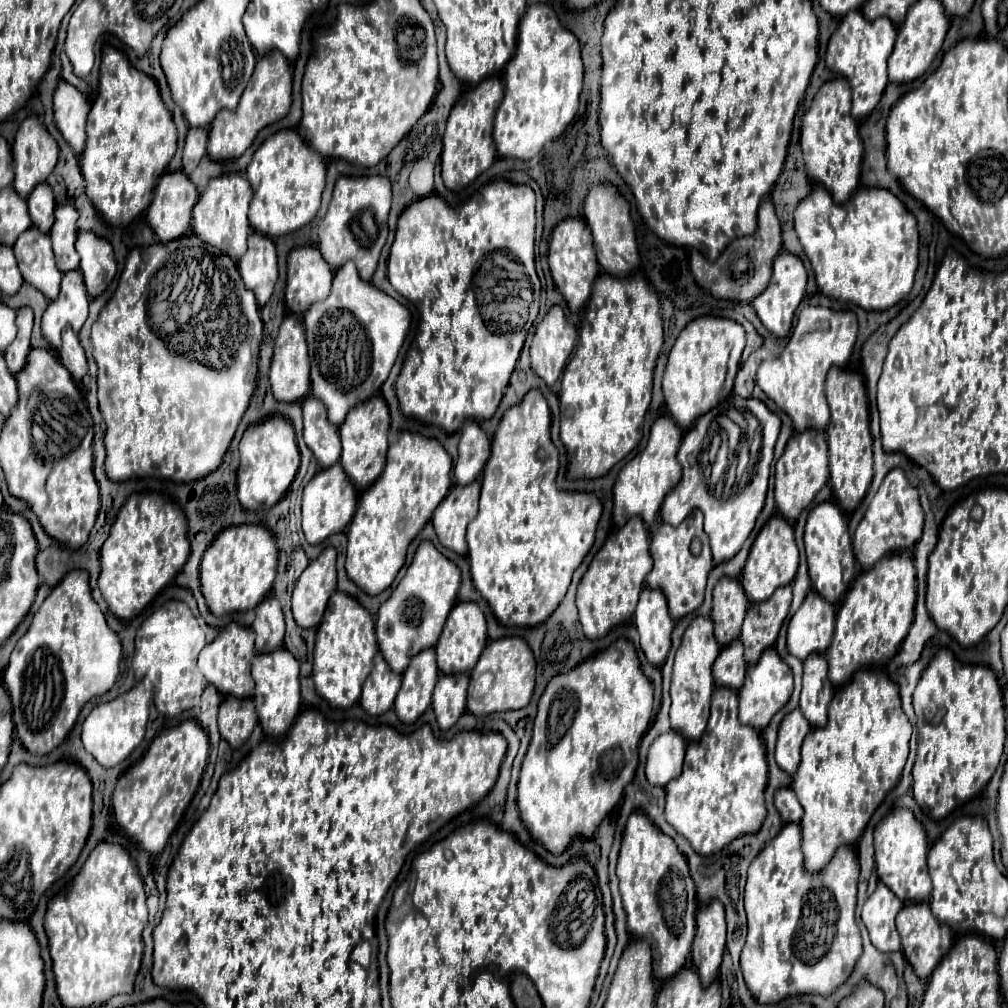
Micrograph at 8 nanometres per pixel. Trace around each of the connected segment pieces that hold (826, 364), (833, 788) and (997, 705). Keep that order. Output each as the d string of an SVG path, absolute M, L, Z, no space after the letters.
M804 307L792 337L774 361L764 361L756 373L758 387L784 411L790 415L794 429L824 429L830 417L824 381L832 365L844 367L850 359L858 325L852 311L832 311L828 307Z
M862 669L836 691L828 723L804 737L800 767L792 777L792 789L804 807L800 827L806 871L822 869L836 847L860 839L868 819L902 775L910 733L912 727L900 707L900 689L886 673Z
M940 649L924 669L914 695L918 753L912 769L912 795L932 817L946 817L956 805L980 793L1004 749L1004 703L996 675L984 665L962 665L950 649Z

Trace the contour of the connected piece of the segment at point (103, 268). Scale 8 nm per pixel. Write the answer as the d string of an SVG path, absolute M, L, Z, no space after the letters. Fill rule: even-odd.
M80 231L76 251L80 255L80 271L84 275L86 291L90 297L96 297L112 283L116 275L112 245L106 239L96 237L92 231Z

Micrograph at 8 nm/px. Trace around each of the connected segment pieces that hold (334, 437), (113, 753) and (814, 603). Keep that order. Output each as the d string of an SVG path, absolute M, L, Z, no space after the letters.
M308 395L302 401L304 417L304 443L314 453L322 469L334 465L340 457L340 437L338 427L332 425L326 417L326 407L316 397Z
M142 679L130 691L118 695L116 699L102 703L90 711L82 725L82 743L88 753L92 753L102 767L114 767L122 763L144 739L148 709L152 701L152 681Z
M810 591L788 623L788 651L806 659L810 653L824 655L830 647L836 609L816 591Z

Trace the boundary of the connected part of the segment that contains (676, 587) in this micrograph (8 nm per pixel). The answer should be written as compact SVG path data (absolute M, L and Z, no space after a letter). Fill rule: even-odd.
M694 509L678 527L670 527L670 525L662 523L652 533L650 553L654 559L654 567L646 575L646 585L650 589L656 589L656 587L664 589L664 593L668 597L670 615L674 619L680 619L680 617L696 611L704 601L704 587L706 587L708 571L714 567L710 545L708 545L708 535L702 529L702 511ZM694 539L700 539L700 543L702 543L702 549L698 555L694 555L690 551L690 545Z

